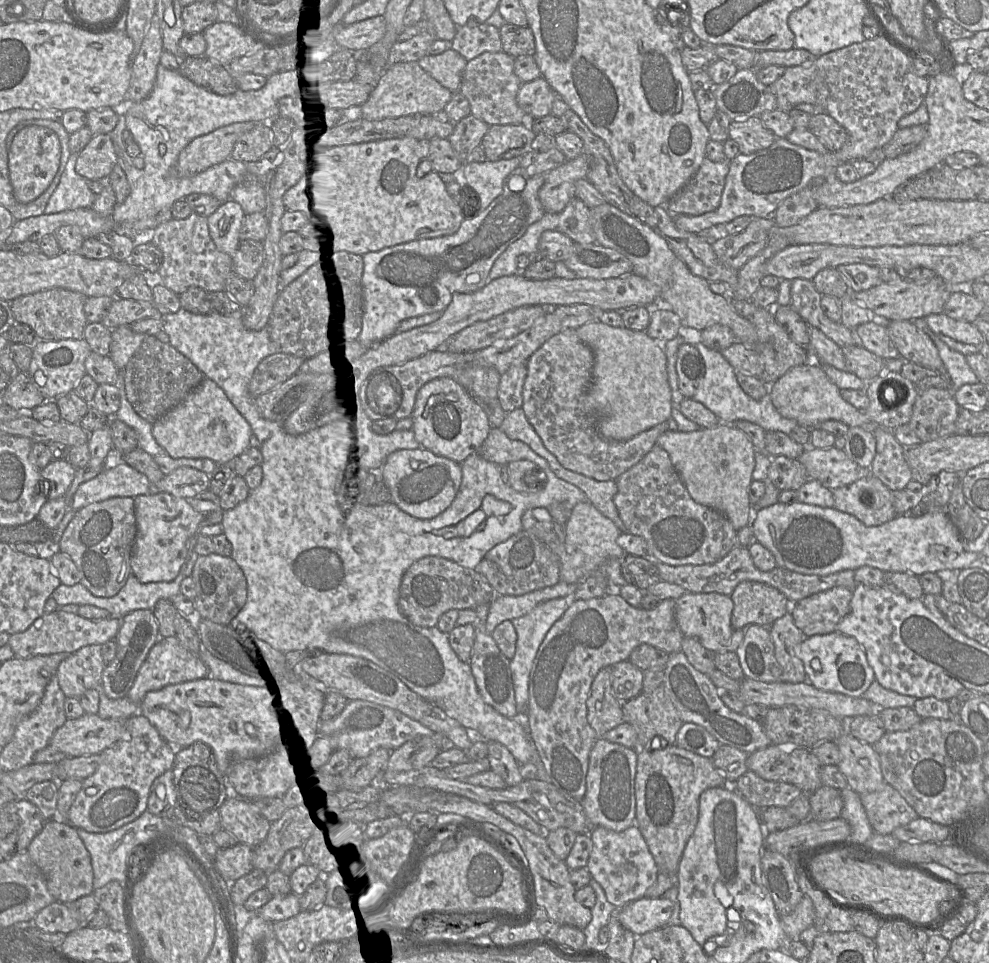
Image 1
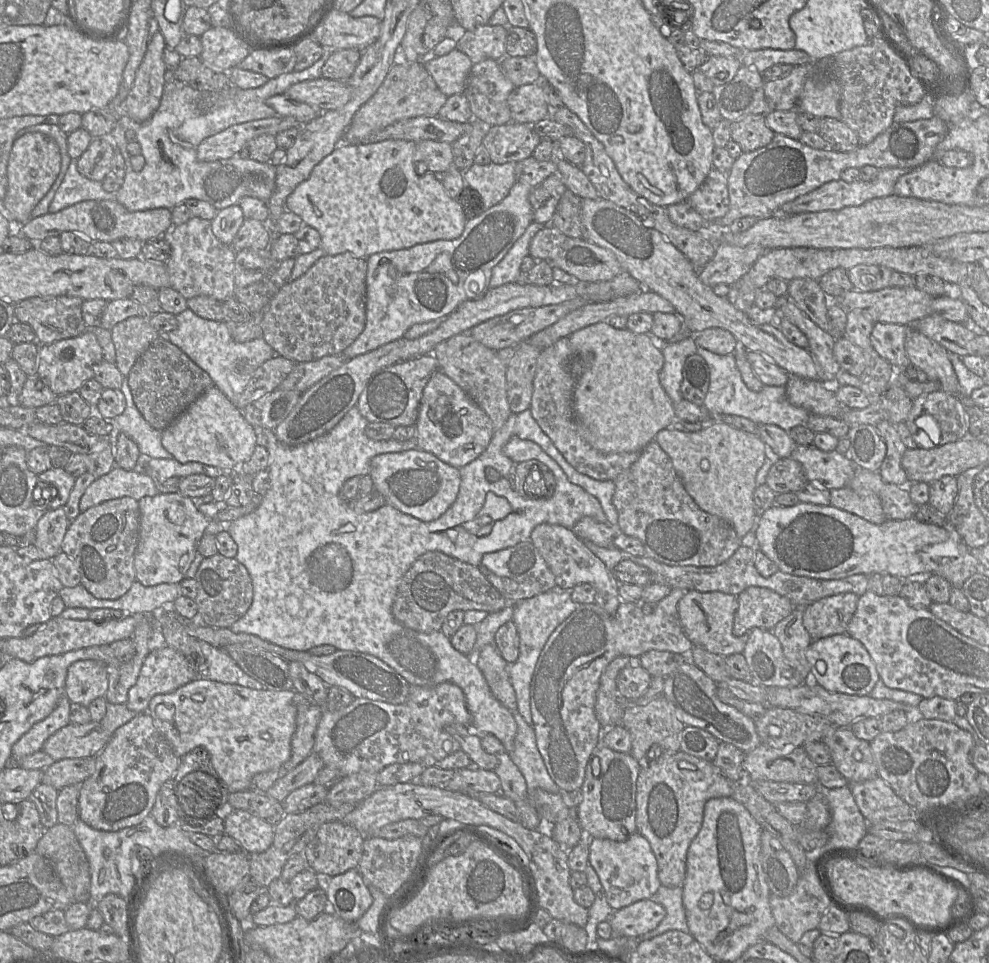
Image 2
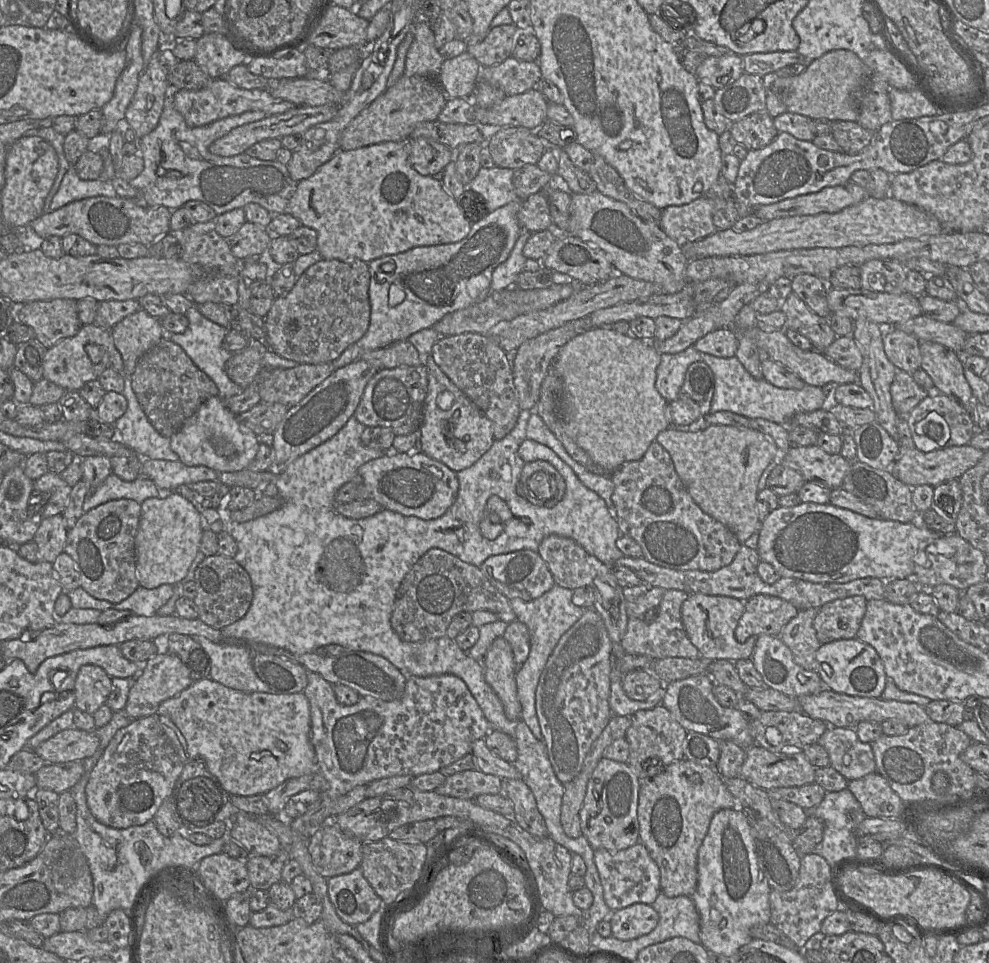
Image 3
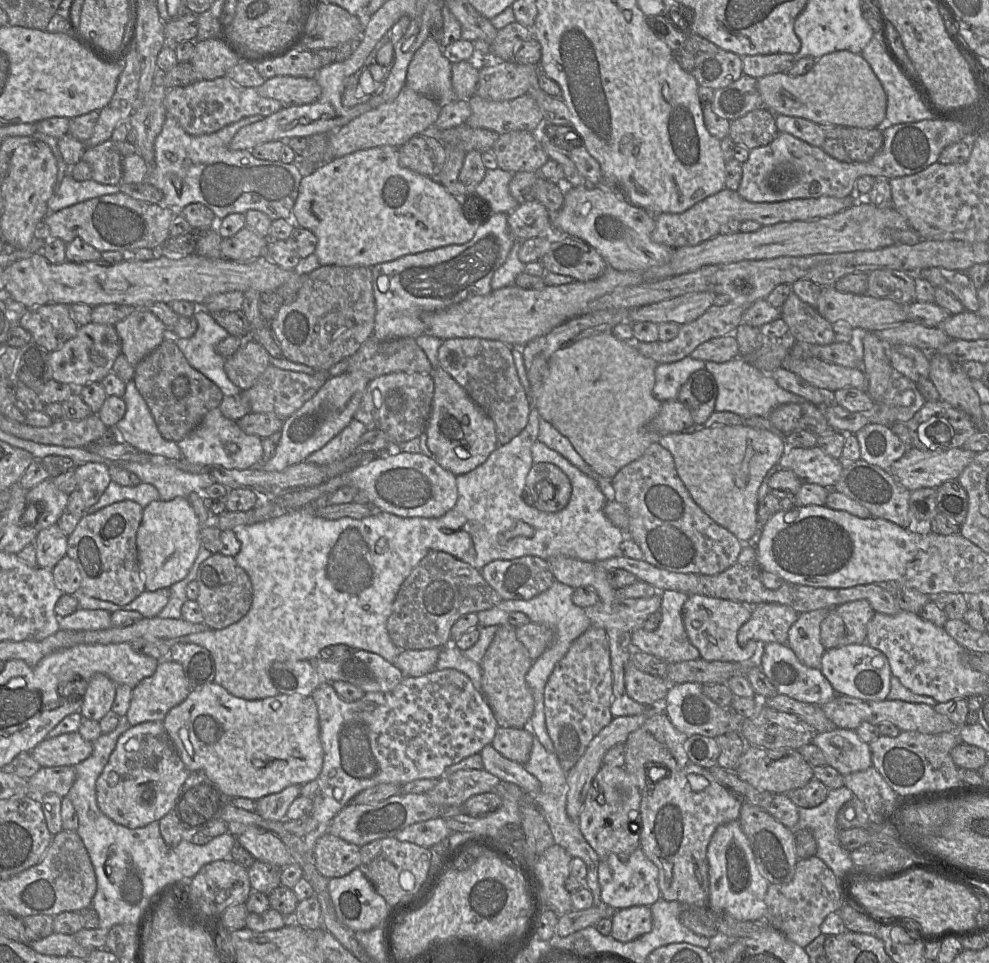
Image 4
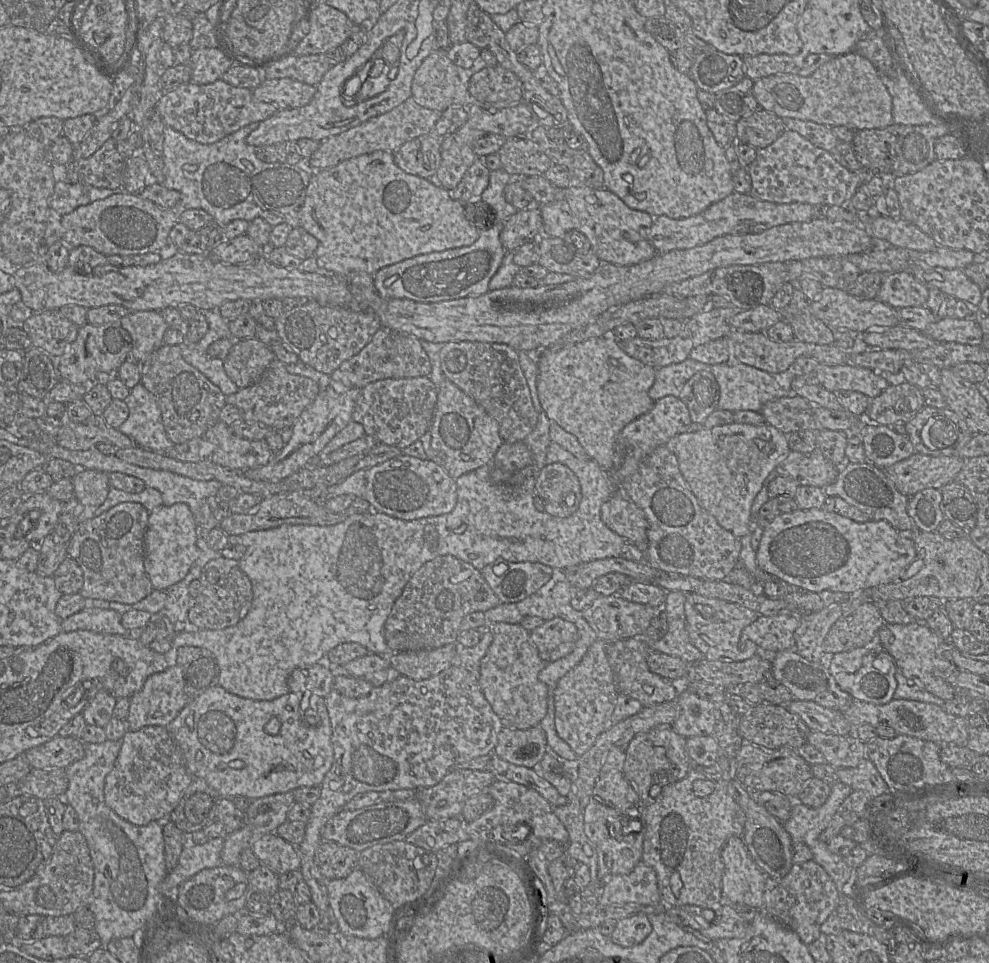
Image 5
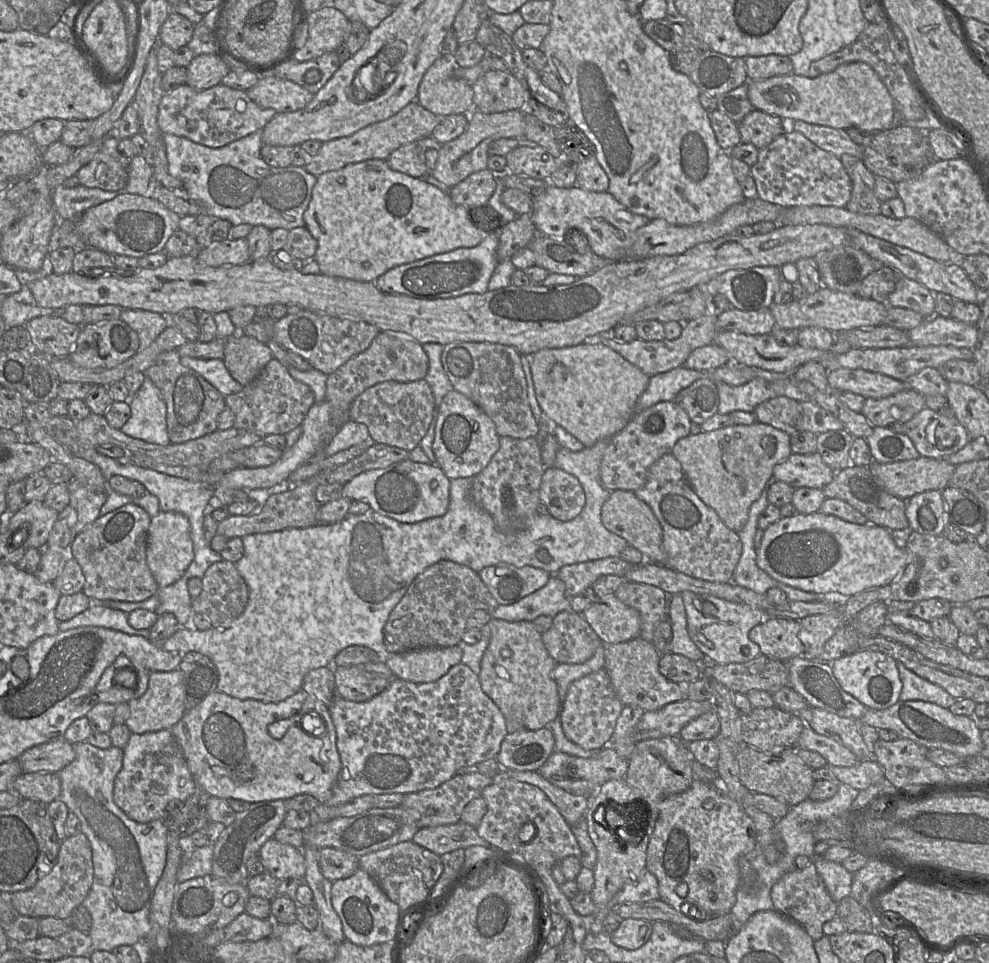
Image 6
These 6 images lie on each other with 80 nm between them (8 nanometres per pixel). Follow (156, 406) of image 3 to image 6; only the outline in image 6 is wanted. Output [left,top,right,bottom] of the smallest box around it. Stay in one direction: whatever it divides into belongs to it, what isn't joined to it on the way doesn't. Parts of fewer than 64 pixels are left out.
[144,349,226,444]

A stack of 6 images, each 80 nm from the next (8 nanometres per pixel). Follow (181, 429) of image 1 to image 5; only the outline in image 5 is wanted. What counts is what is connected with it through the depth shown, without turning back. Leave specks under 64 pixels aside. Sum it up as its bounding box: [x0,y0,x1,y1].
[202,421,272,469]

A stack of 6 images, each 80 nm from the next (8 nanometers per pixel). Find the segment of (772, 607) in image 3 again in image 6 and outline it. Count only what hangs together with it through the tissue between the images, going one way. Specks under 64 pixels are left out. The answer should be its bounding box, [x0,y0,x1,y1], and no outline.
[748,616,804,662]

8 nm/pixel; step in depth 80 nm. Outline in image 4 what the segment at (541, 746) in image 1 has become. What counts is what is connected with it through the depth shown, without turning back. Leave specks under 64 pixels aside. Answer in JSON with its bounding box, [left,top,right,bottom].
[544,590,700,772]

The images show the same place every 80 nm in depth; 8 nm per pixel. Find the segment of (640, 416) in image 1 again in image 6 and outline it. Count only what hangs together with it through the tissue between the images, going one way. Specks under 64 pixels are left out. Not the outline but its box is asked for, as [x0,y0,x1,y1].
[530,341,650,447]

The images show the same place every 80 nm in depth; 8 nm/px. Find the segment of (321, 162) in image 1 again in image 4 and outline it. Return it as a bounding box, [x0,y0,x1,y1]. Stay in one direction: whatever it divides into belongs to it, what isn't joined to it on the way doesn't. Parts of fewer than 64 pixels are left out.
[292,146,477,268]

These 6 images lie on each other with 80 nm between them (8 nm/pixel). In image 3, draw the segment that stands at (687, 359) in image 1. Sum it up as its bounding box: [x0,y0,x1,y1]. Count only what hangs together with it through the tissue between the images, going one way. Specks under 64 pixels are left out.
[678,361,714,417]

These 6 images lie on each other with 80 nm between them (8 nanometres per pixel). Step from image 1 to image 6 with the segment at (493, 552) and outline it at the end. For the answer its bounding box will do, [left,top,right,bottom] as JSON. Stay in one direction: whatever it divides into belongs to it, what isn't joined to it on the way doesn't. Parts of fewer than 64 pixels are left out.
[478,563,551,605]

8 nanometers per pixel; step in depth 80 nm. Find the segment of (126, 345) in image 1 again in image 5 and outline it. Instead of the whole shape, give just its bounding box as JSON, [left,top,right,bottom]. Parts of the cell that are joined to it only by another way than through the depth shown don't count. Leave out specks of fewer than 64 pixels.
[119,311,169,363]

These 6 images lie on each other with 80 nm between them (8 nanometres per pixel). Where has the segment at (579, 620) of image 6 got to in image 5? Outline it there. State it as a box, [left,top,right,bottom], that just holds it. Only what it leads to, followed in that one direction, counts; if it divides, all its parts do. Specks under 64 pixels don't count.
[530,618,578,663]

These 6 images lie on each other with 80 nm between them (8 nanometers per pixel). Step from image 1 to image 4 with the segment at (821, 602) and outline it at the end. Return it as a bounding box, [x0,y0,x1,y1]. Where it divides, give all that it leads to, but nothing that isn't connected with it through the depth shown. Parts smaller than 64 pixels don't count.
[820,600,875,649]

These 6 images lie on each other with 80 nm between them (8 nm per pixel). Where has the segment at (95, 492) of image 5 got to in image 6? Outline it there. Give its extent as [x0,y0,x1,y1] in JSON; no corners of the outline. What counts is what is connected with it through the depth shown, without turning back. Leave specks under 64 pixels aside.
[68,478,108,534]

